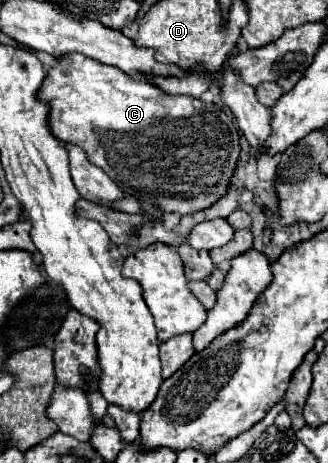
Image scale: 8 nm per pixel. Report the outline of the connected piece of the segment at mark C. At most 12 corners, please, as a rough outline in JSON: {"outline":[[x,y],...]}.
{"outline":[[66,54],[50,128],[128,196],[194,214],[228,194],[220,106]]}

